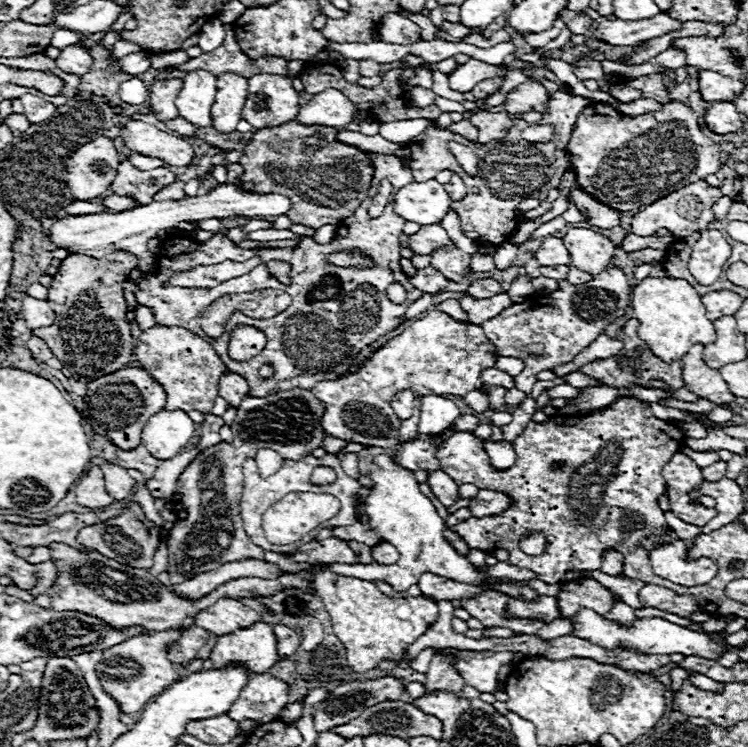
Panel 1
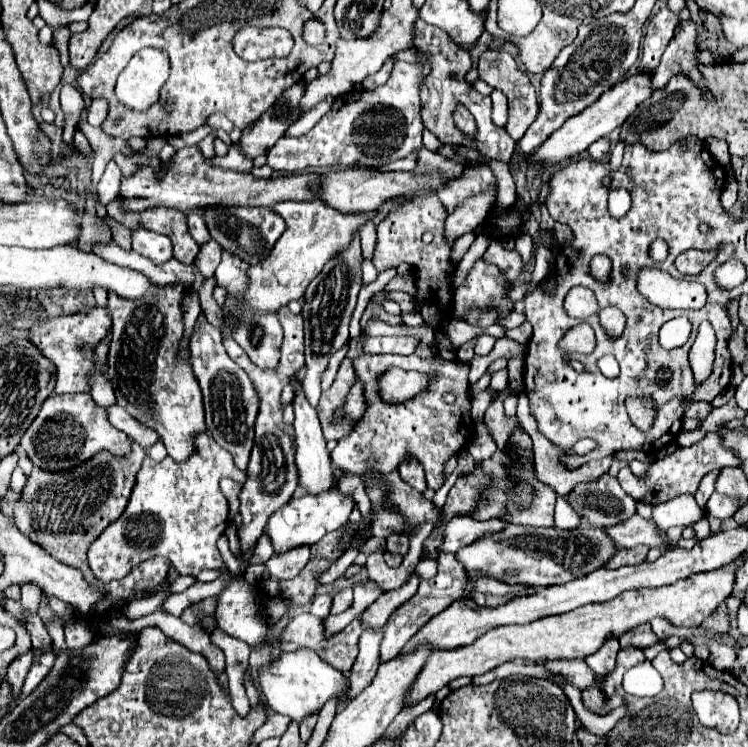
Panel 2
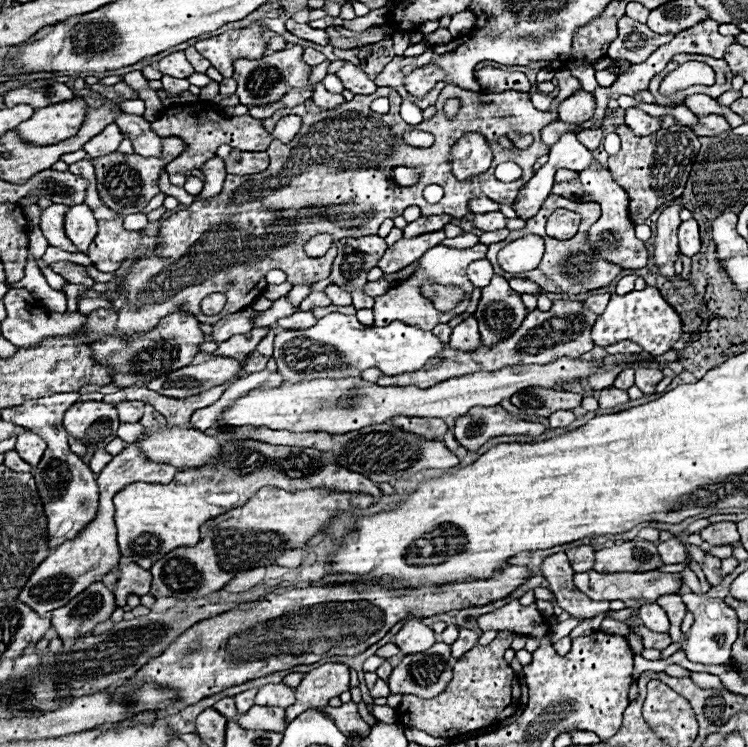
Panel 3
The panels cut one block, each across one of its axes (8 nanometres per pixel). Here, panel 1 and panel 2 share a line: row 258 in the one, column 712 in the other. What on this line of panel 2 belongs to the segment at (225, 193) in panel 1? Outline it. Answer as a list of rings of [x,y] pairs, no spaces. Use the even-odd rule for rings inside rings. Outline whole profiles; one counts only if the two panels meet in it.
[[[708,138],[708,140],[706,140],[706,148],[708,148],[708,152],[720,162],[720,166],[728,166],[728,164],[730,164],[731,155],[728,146],[726,146],[726,142],[722,142],[722,140],[718,140],[718,138]]]

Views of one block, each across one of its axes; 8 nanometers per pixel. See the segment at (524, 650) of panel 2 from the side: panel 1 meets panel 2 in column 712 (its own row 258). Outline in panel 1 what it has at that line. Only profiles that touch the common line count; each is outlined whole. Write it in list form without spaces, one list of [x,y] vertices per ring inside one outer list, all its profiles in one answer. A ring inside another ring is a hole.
[[[568,228],[562,240],[570,252],[570,266],[588,274],[600,274],[614,258],[616,244],[590,228]]]

